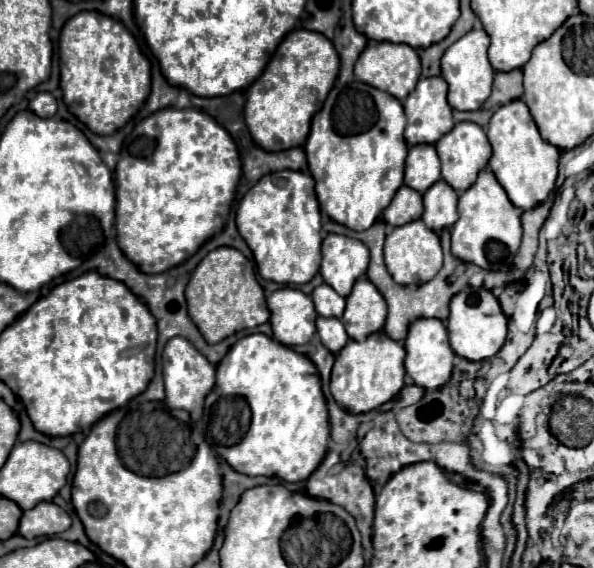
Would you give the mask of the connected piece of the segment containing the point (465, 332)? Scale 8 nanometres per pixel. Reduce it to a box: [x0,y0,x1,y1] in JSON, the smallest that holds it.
[448,288,508,360]

